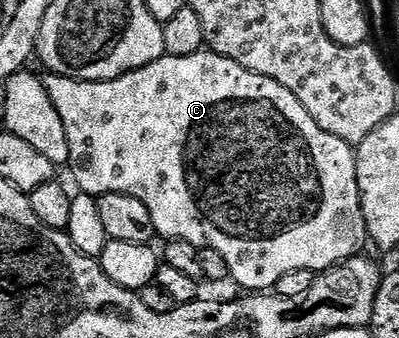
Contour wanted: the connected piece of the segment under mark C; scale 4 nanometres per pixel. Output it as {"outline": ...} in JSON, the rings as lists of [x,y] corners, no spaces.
{"outline":[[[203,51],[187,57],[167,57],[163,55],[159,61],[148,63],[148,67],[140,67],[136,71],[126,73],[111,81],[77,81],[71,77],[62,77],[58,73],[47,72],[42,77],[44,87],[56,107],[60,111],[60,123],[64,123],[64,135],[68,139],[68,170],[74,176],[77,188],[89,197],[103,197],[105,193],[132,195],[148,207],[148,215],[152,215],[155,234],[166,241],[184,241],[192,243],[199,250],[212,248],[220,251],[226,263],[233,283],[243,285],[246,291],[270,291],[274,284],[288,271],[304,271],[311,269],[317,275],[339,265],[341,261],[355,256],[362,244],[367,244],[366,224],[362,210],[362,192],[358,186],[356,175],[356,149],[344,139],[336,139],[336,135],[328,135],[300,107],[300,99],[288,91],[288,87],[280,87],[272,79],[264,75],[256,75],[240,63],[219,53]]]}

